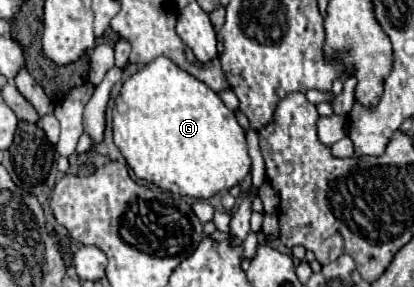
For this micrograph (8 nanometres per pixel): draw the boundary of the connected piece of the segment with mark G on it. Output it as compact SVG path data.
M166 56L144 64L122 84L112 110L112 134L114 144L138 178L148 180L174 194L206 200L218 192L230 190L232 186L240 184L242 178L250 172L246 136L234 112L224 106L224 102L214 90L210 90L192 74L178 68Z

